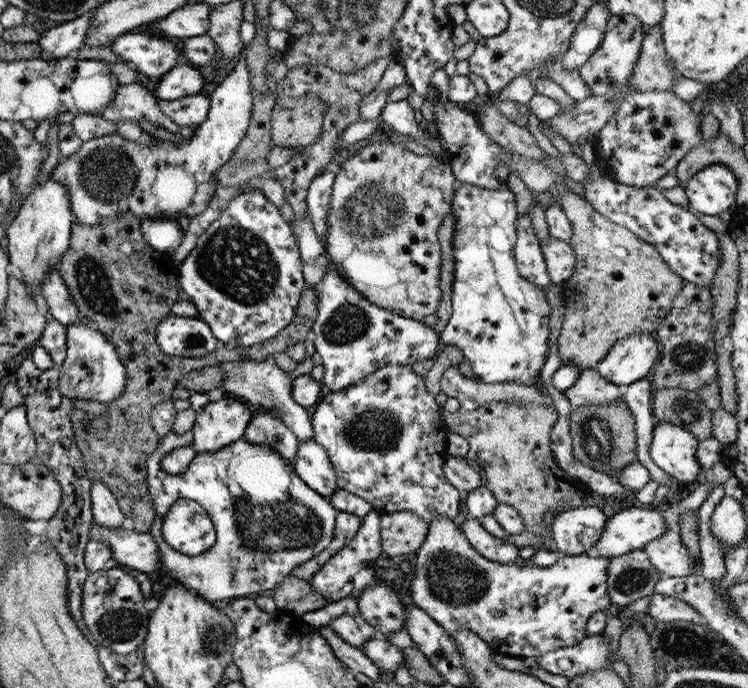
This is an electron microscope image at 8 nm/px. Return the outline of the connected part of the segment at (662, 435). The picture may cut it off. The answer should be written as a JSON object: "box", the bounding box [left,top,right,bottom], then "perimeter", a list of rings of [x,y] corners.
{"box":[649,423,703,487],"perimeter":[[[655,423],[649,446],[651,460],[683,487],[699,483],[703,474],[695,450],[698,440],[689,432],[668,423]]]}

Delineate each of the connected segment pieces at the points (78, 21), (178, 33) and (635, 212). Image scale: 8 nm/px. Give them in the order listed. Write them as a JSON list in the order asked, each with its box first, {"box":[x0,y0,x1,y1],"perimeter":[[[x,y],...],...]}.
[{"box":[36,7,97,60],"perimeter":[[[97,7],[89,10],[87,14],[83,14],[64,23],[61,22],[55,27],[41,33],[36,42],[39,48],[41,48],[40,58],[43,60],[65,58],[71,50],[75,50],[75,48],[79,49],[83,45],[85,33],[87,33],[87,29],[89,29],[89,19],[93,17],[93,11],[95,11],[95,9],[97,9]]]},{"box":[149,3,212,40],"perimeter":[[[209,3],[184,4],[163,18],[152,21],[149,26],[150,34],[177,40],[205,35],[209,30],[209,12],[212,7]]]},{"box":[580,164,719,288],"perimeter":[[[599,164],[588,166],[589,175],[580,183],[584,199],[607,220],[629,229],[641,241],[658,250],[663,262],[681,280],[708,288],[719,265],[717,234],[705,227],[691,212],[671,204],[662,191],[653,187],[631,188],[601,175]]]}]

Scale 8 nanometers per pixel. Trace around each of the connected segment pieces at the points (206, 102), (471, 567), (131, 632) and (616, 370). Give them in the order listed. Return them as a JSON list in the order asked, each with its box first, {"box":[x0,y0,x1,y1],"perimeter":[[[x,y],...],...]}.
[{"box":[156,92,210,129],"perimeter":[[[206,92],[177,100],[157,99],[156,105],[167,118],[171,118],[173,124],[193,129],[205,120],[209,112],[210,100]]]},{"box":[409,516,611,657],"perimeter":[[[437,516],[428,523],[427,536],[415,550],[415,569],[409,583],[410,597],[414,606],[435,619],[449,634],[459,627],[467,627],[487,643],[494,654],[519,657],[541,656],[545,652],[573,646],[585,638],[585,622],[593,612],[609,608],[611,601],[605,592],[610,558],[586,553],[583,555],[560,555],[550,566],[500,564],[486,560],[477,554],[464,534],[453,525],[453,520]]]},{"box":[81,566,149,654],"perimeter":[[[120,566],[89,572],[81,588],[81,614],[87,636],[99,649],[131,654],[144,649],[149,611],[143,607],[143,594],[133,576]]]},{"box":[594,333,658,386],"perimeter":[[[635,333],[617,341],[594,366],[599,376],[617,386],[648,376],[658,357],[654,334]]]}]

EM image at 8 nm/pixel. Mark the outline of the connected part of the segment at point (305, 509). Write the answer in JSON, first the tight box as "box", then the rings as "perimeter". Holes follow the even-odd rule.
{"box":[145,430,337,602],"perimeter":[[[171,430],[169,435],[158,438],[157,448],[148,456],[145,466],[147,492],[155,507],[155,518],[150,524],[149,534],[157,543],[160,569],[167,572],[171,578],[179,580],[179,583],[191,588],[209,602],[242,597],[253,592],[261,594],[263,591],[271,591],[273,587],[277,587],[277,583],[291,574],[295,566],[310,560],[329,544],[333,536],[337,510],[328,498],[311,490],[295,474],[292,462],[283,458],[271,447],[265,447],[263,444],[254,445],[241,439],[227,444],[217,452],[194,452],[195,455],[187,463],[185,471],[181,473],[169,474],[163,471],[159,465],[161,458],[177,448],[190,446],[191,440],[190,431],[183,435],[176,435]],[[179,498],[188,498],[197,502],[205,510],[215,529],[215,544],[201,554],[181,554],[167,545],[161,537],[161,522],[169,506]]]}

